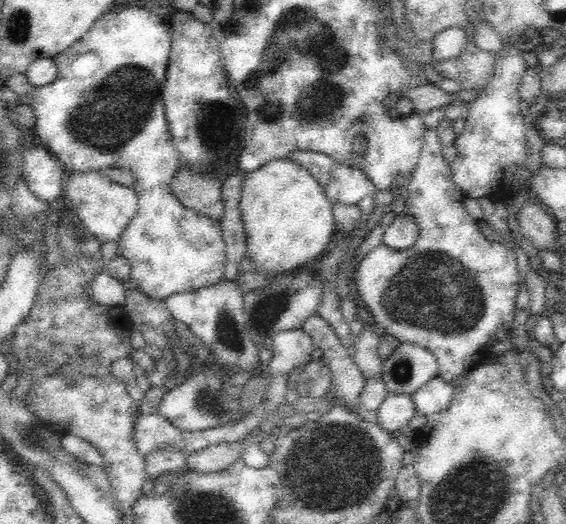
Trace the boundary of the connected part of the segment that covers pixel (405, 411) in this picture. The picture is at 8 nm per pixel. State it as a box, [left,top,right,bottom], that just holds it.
[377,393,415,431]

